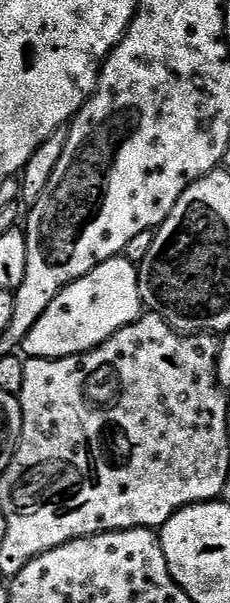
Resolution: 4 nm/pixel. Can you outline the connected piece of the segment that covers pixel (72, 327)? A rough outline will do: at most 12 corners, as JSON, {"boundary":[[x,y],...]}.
{"boundary":[[122,254],[64,286],[26,334],[34,360],[77,356],[141,315]]}

